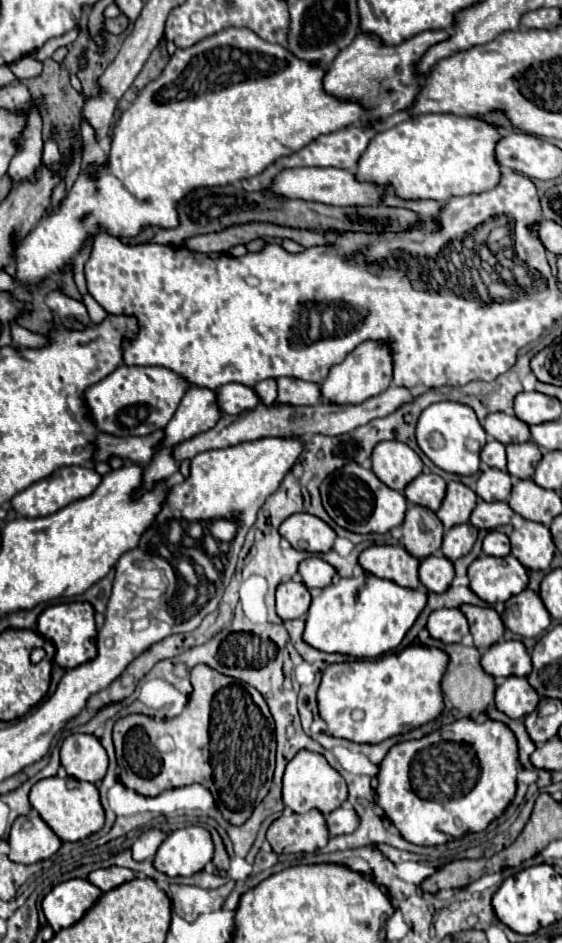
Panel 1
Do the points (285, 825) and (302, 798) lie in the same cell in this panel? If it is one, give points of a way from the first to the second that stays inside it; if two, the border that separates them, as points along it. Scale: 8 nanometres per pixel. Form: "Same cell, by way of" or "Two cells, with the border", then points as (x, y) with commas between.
Two cells, with the border (286, 809), (290, 810), (290, 812), (298, 813), (300, 816), (303, 813), (307, 813), (307, 811), (316, 809), (326, 816)

